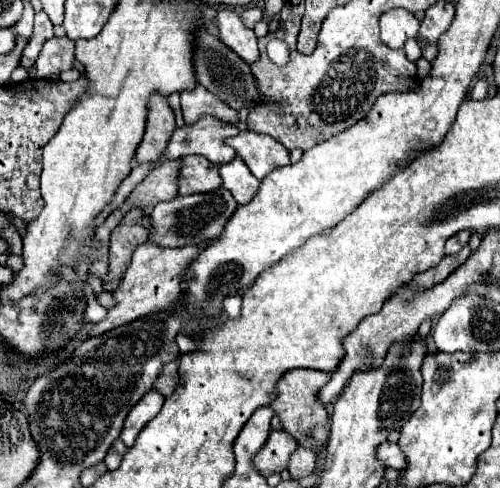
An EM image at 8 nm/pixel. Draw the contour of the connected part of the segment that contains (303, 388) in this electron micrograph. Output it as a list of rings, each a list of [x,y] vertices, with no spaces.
[[[314,369],[286,371],[276,383],[276,399],[270,405],[274,409],[274,413],[280,417],[284,431],[290,433],[292,437],[296,437],[296,441],[302,447],[314,447],[316,453],[326,447],[326,441],[330,435],[330,431],[326,427],[328,425],[326,407],[316,401],[316,393],[324,383],[328,383],[328,373],[322,373],[322,371],[314,371]]]

